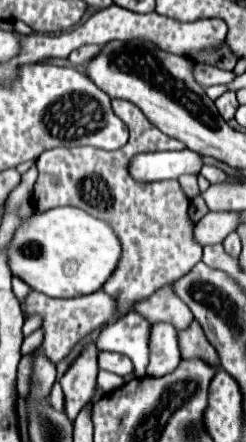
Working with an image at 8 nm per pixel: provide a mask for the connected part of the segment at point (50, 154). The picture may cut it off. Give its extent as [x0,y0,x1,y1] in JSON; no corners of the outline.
[34,100,202,312]

